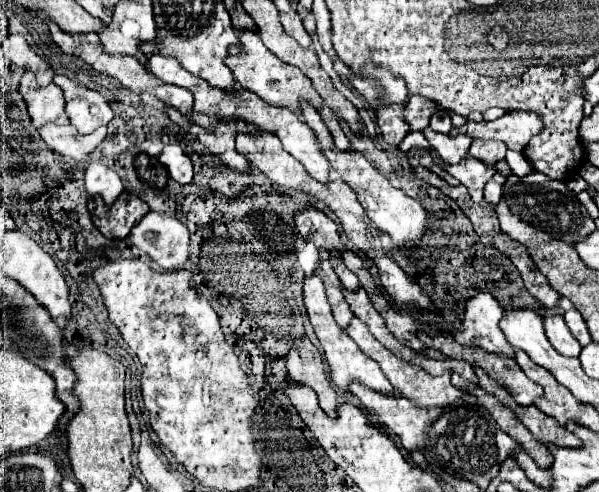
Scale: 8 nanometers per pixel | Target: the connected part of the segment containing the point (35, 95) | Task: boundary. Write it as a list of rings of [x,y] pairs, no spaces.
[[[25,72],[21,76],[19,92],[27,102],[29,116],[35,128],[41,128],[47,122],[67,124],[69,118],[65,114],[65,96],[57,84],[39,86],[33,72]]]

